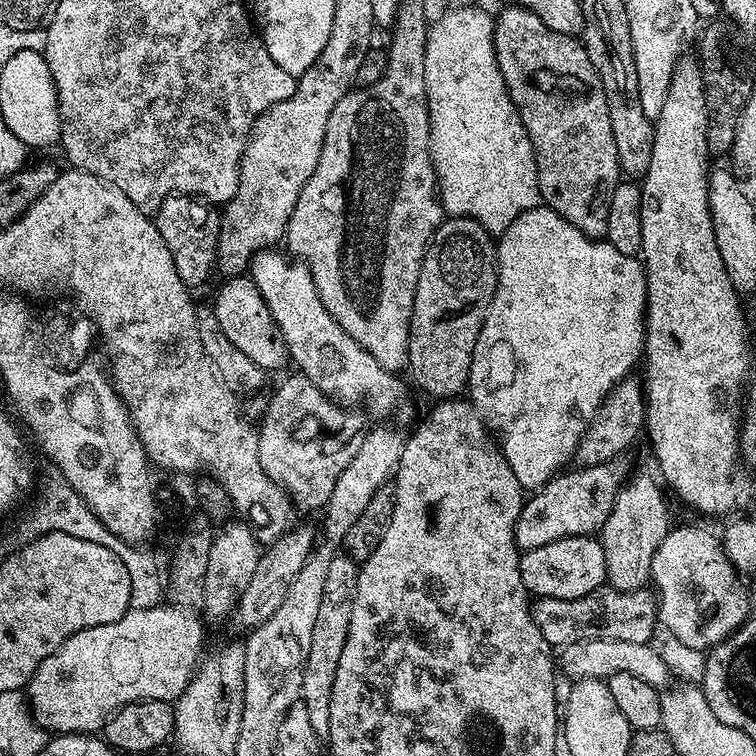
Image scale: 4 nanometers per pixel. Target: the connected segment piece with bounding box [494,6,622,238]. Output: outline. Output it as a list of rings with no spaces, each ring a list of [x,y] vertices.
[[[513,6],[504,8],[495,17],[494,50],[498,66],[508,87],[514,106],[520,111],[522,122],[528,131],[532,149],[536,155],[536,173],[541,201],[553,208],[570,226],[578,226],[582,234],[593,238],[604,238],[608,234],[610,198],[621,183],[622,173],[618,162],[618,150],[614,146],[614,130],[610,130],[610,110],[606,110],[606,94],[586,54],[583,43],[575,36],[558,34],[550,30],[530,10]]]

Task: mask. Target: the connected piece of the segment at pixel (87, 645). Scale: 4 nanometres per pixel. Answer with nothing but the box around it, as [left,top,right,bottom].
[26,602,205,734]

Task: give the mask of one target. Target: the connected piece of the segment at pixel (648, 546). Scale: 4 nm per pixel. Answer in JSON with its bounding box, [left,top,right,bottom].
[598,472,670,591]

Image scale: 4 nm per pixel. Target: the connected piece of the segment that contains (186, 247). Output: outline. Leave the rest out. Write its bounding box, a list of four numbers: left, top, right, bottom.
[154,194,221,290]

